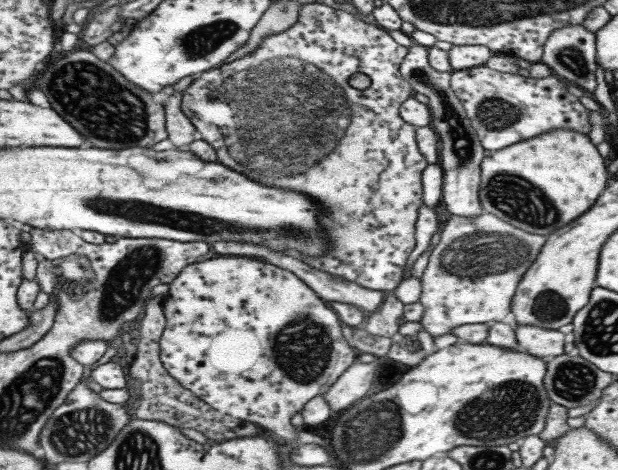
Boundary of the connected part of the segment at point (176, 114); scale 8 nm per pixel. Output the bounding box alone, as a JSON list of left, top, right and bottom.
[163,91,197,148]

